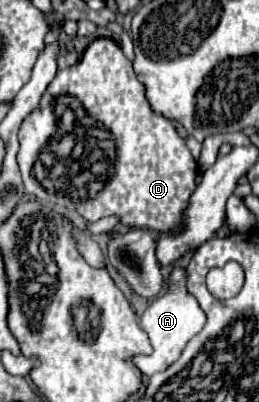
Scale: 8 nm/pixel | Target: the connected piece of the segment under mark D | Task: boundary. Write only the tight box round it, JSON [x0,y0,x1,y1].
[18,39,198,231]

